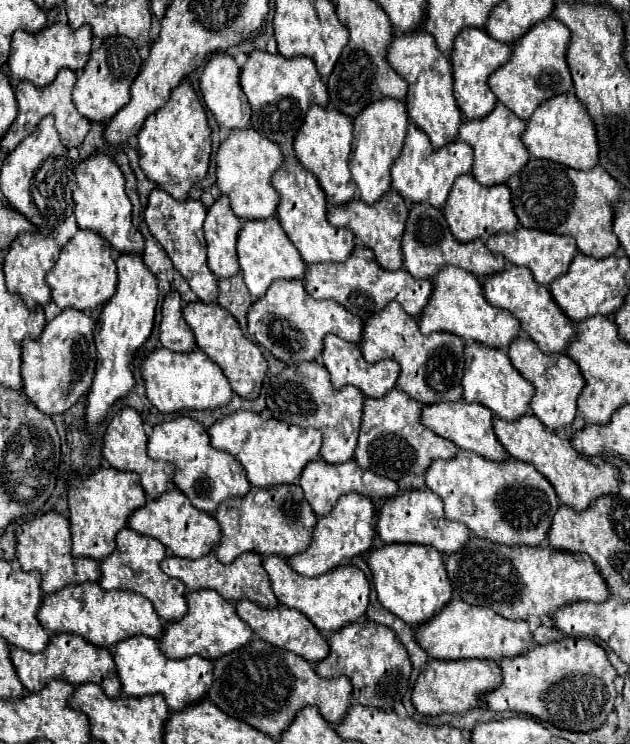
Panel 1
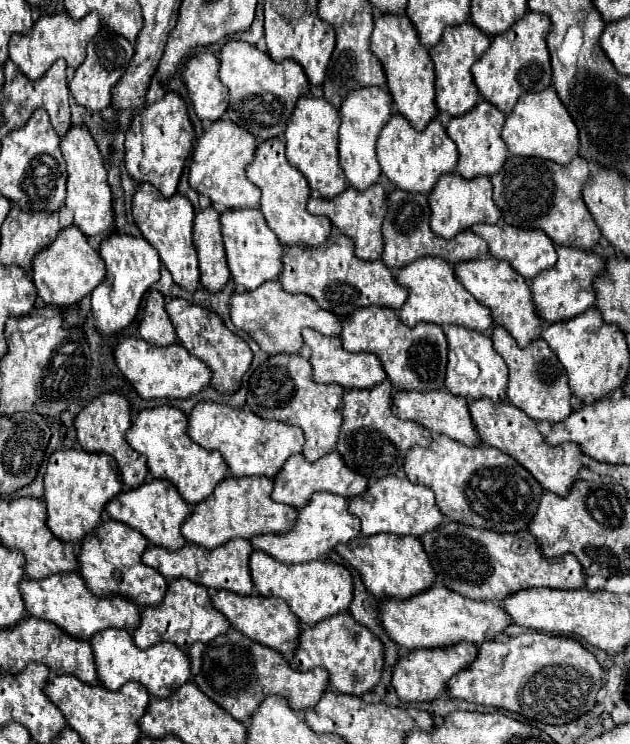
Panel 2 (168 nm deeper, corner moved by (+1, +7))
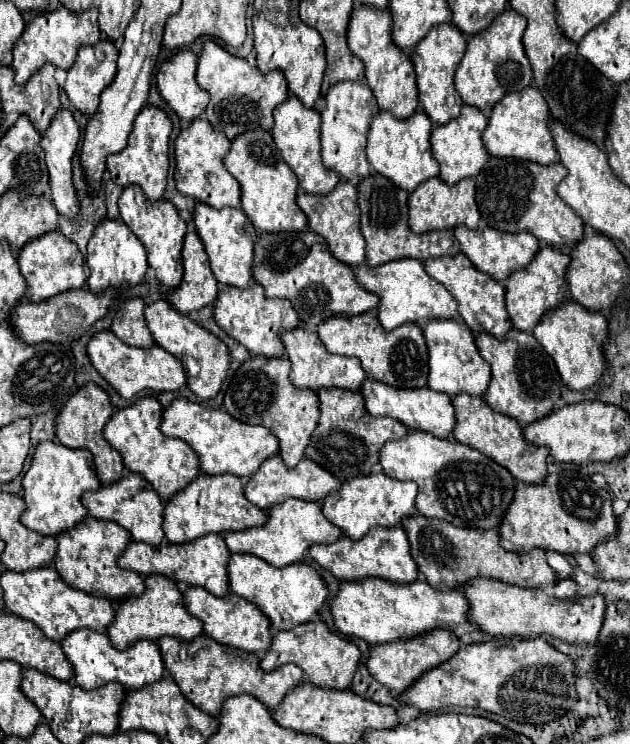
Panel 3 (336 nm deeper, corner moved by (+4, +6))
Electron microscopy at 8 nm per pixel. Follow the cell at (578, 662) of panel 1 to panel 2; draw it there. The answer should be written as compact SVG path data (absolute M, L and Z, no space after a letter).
M531 631L517 637L483 643L479 647L479 657L473 661L473 665L463 669L449 681L449 695L477 705L513 711L533 721L549 725L565 725L577 721L577 717L585 715L595 707L597 691L601 687L603 687L603 667L599 665L595 655L587 651L579 641L563 635Z

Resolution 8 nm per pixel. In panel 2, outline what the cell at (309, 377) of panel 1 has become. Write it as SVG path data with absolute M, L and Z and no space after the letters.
M271 355L249 379L247 405L253 413L263 419L277 419L289 425L299 425L305 433L303 457L317 461L327 453L335 451L341 425L343 425L343 393L345 389L337 383L321 385L313 381L313 367L309 359L301 355Z

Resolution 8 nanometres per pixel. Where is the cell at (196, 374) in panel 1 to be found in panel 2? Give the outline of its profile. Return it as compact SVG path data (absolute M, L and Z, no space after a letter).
M123 337L115 347L115 363L143 399L187 399L211 385L211 369L183 345L155 347L137 337Z

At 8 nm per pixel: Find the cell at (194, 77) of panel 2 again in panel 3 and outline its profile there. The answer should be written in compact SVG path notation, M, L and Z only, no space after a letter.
M180 50L164 60L156 72L158 94L184 122L198 118L208 104L208 96L196 86L196 60L194 52Z

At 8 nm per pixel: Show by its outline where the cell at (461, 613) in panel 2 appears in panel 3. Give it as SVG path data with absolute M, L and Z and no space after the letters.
M382 578L340 580L340 590L330 600L330 614L338 632L358 636L368 644L384 644L424 634L436 626L454 630L458 624L466 624L468 602L462 592L442 592L428 586L424 580L414 580L410 584L394 584Z

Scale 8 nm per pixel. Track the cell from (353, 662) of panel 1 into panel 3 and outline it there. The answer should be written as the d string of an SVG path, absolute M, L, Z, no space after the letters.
M312 618L310 622L304 622L292 630L276 632L272 638L272 648L268 648L268 652L260 660L260 668L274 670L276 666L296 664L302 668L302 672L308 676L308 680L314 686L346 690L352 682L358 660L360 660L360 650L352 642L328 630L328 626L320 618Z

